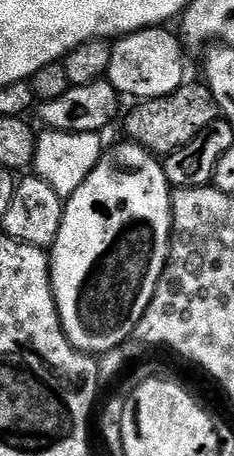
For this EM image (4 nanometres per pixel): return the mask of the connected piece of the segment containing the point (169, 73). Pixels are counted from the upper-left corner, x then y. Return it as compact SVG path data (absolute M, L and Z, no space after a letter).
M165 26L143 28L130 36L120 37L112 45L113 57L107 73L107 79L122 97L138 96L138 101L154 100L160 96L169 96L180 90L186 83L185 55L186 49L176 35L169 33Z

